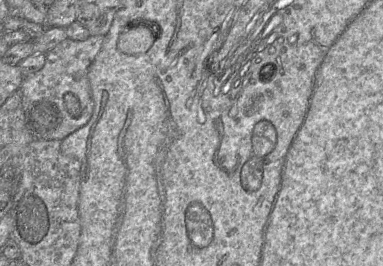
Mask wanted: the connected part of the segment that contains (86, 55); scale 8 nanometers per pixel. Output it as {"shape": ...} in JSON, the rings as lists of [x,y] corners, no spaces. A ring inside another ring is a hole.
{"shape":[[[90,35],[83,41],[66,38],[45,54],[45,64],[38,72],[24,77],[18,91],[22,97],[27,127],[35,140],[62,141],[89,122],[93,114],[94,102],[91,96],[88,71],[100,52],[104,39],[104,36],[99,35]],[[66,94],[72,94],[78,99],[79,116],[72,115],[65,106]]]}

